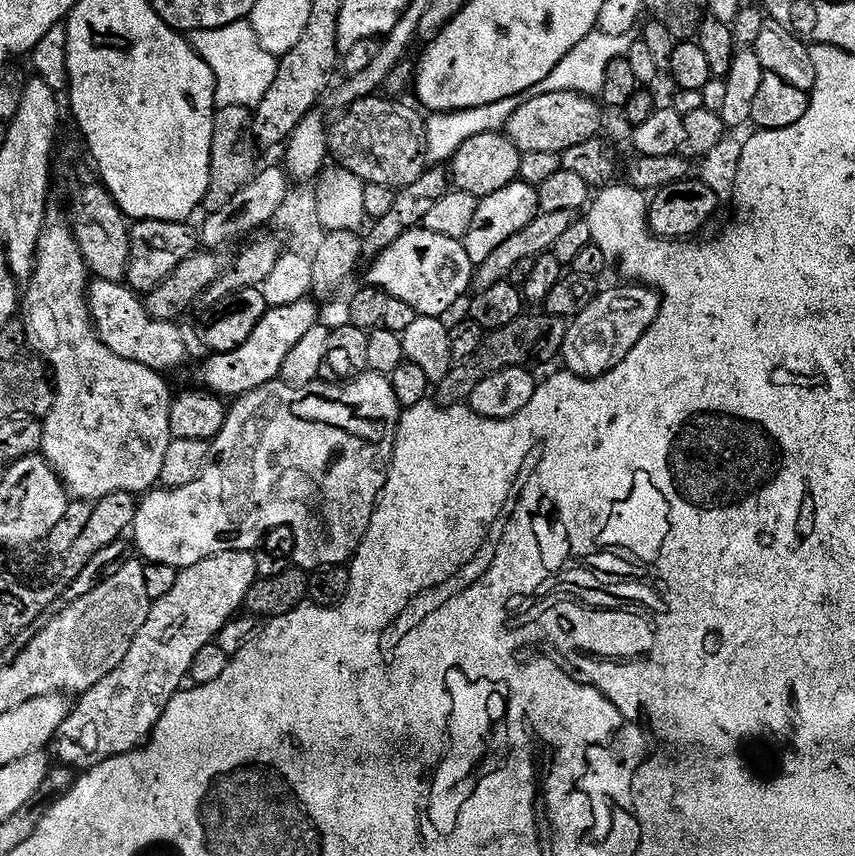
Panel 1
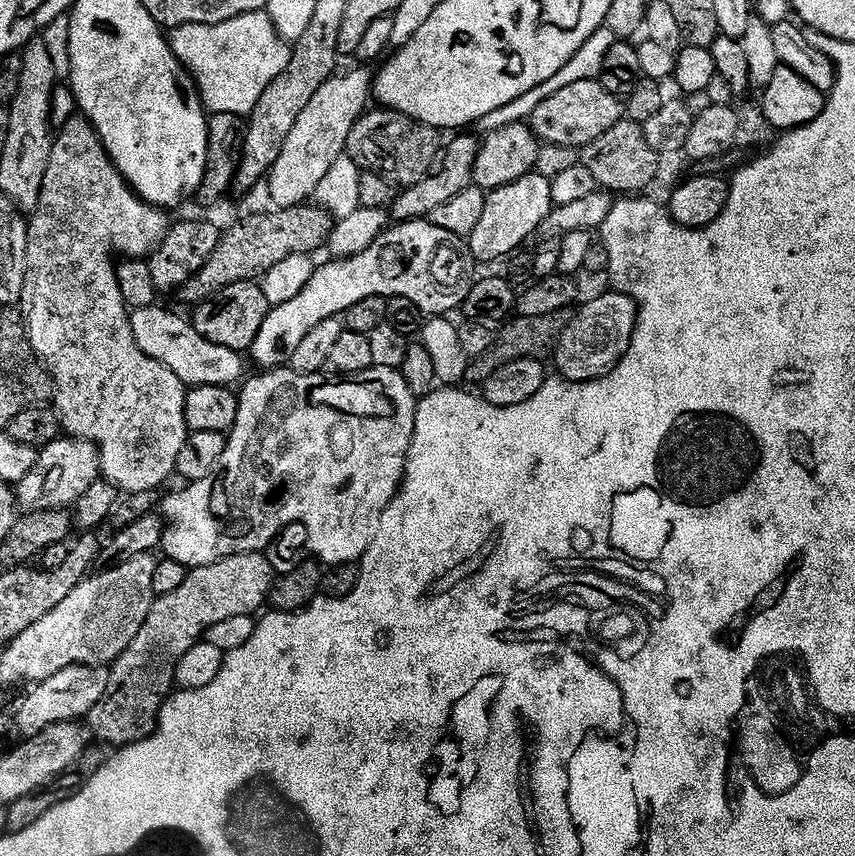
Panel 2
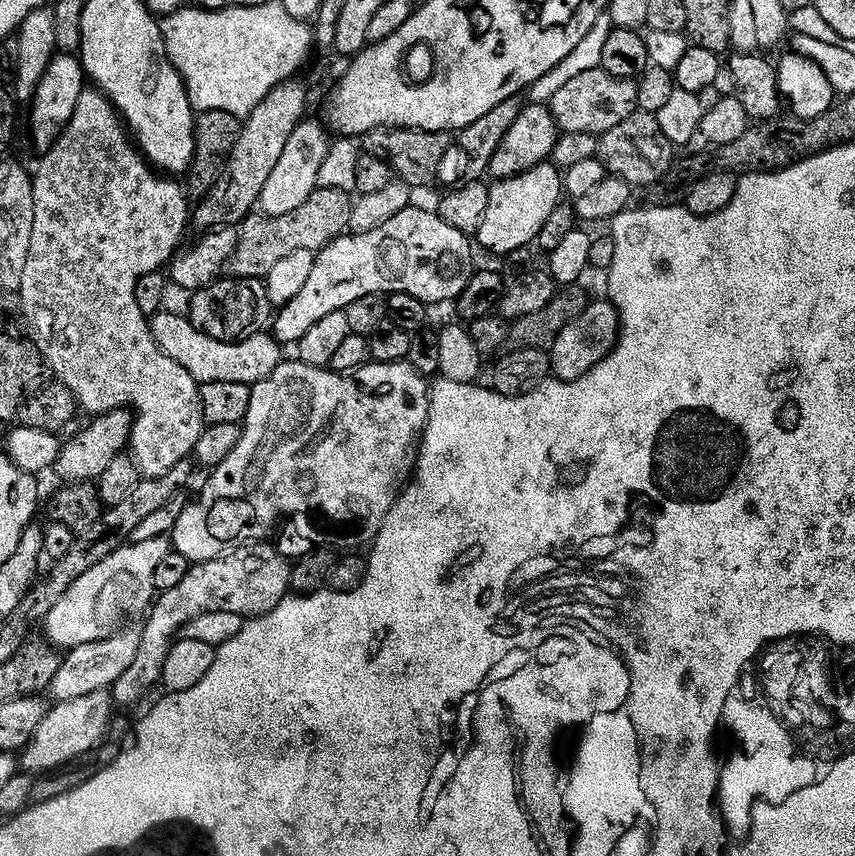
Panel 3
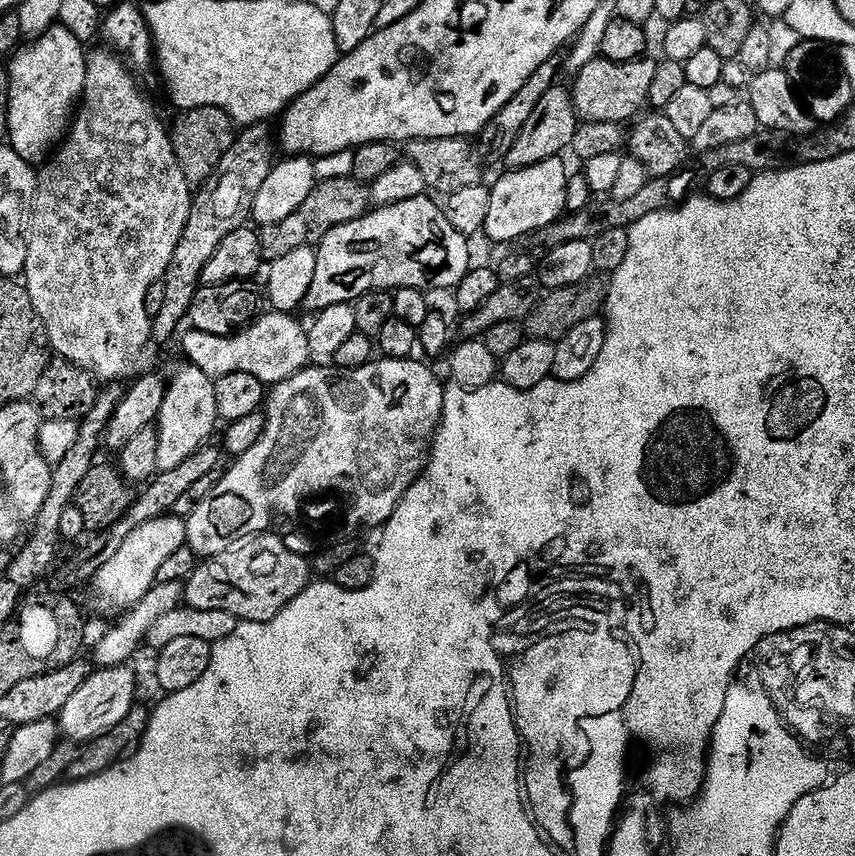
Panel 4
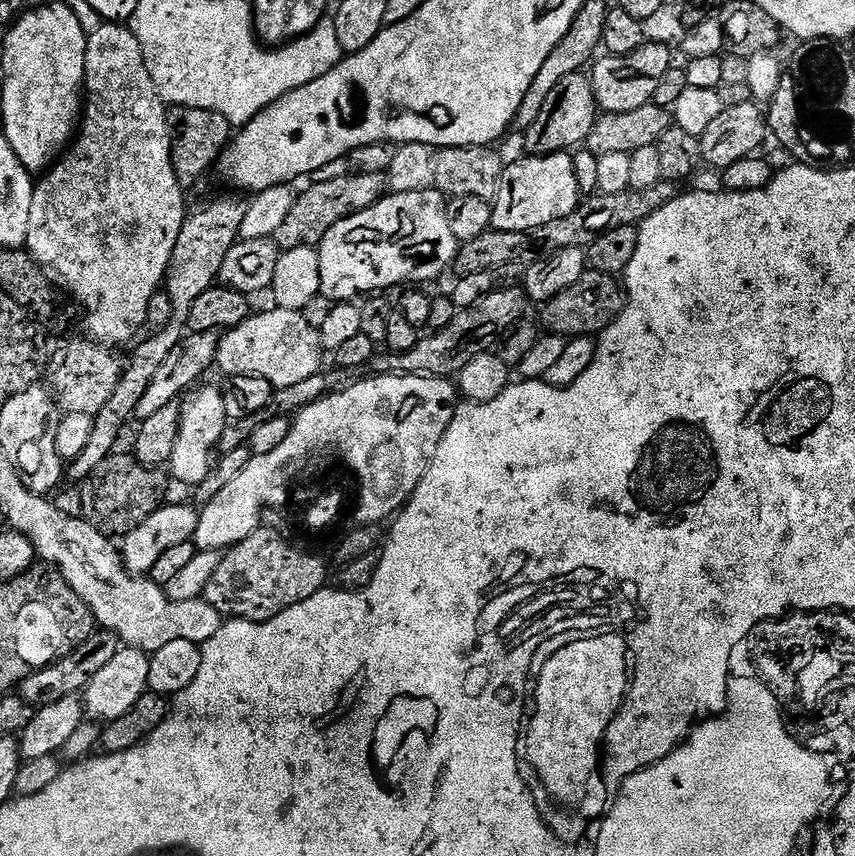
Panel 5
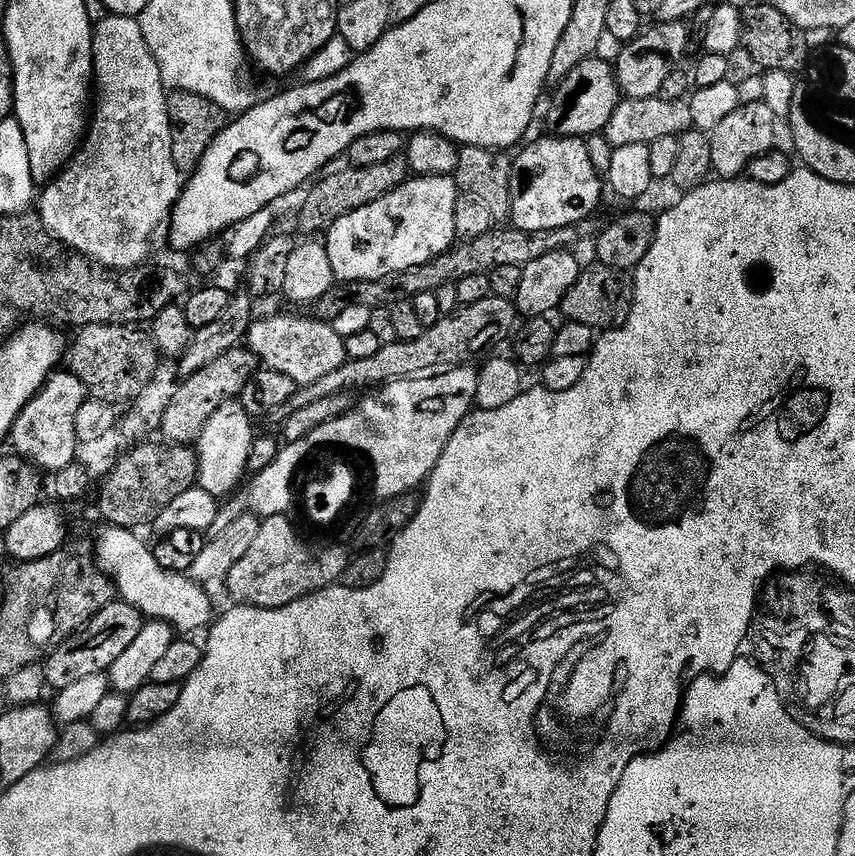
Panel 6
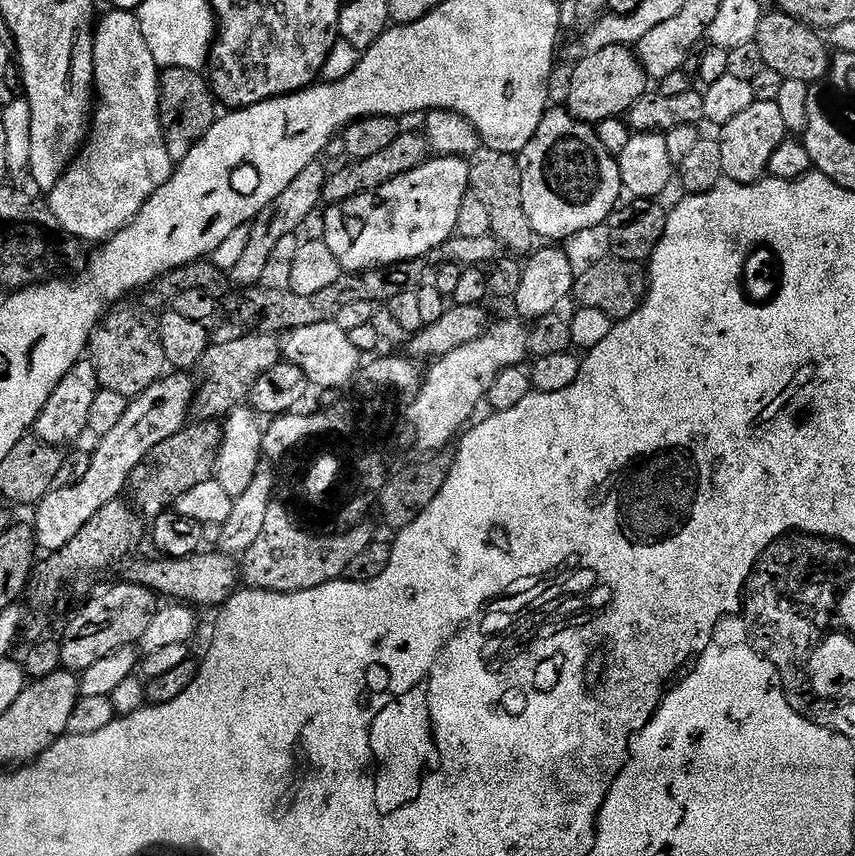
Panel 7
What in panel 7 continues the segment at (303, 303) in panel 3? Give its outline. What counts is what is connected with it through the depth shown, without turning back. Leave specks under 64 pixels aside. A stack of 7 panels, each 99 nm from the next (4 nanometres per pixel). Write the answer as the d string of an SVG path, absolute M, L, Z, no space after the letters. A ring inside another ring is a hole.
M436 156L374 190L331 205L324 216L324 244L349 272L427 258L456 231L462 198L470 194L468 166L462 156Z

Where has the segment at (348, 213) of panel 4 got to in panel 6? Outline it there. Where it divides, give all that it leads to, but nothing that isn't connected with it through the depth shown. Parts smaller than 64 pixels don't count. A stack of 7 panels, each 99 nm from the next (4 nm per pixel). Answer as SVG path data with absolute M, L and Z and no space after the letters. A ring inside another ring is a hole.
M403 155L394 157L390 162L382 162L378 166L370 166L369 168L348 166L345 169L345 172L336 172L333 176L325 175L320 178L325 178L325 180L317 179L311 185L311 188L313 187L312 193L305 198L304 205L300 208L300 228L302 231L321 231L320 233L323 233L331 228L332 223L340 216L382 198L387 192L393 192L397 186L403 184L410 176L408 162Z

